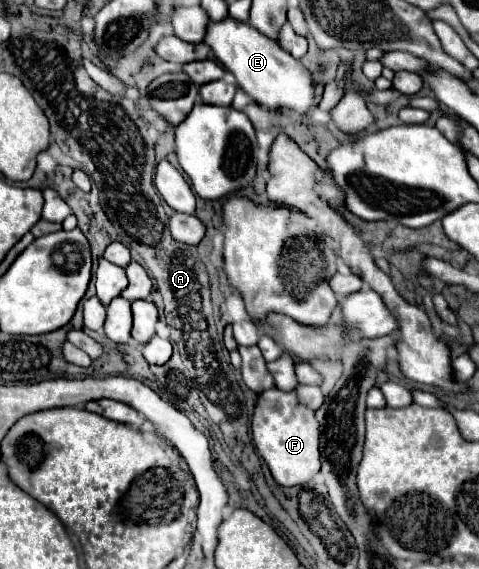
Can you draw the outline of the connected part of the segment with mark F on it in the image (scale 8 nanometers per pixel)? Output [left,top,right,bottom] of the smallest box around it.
[253,388,321,486]

